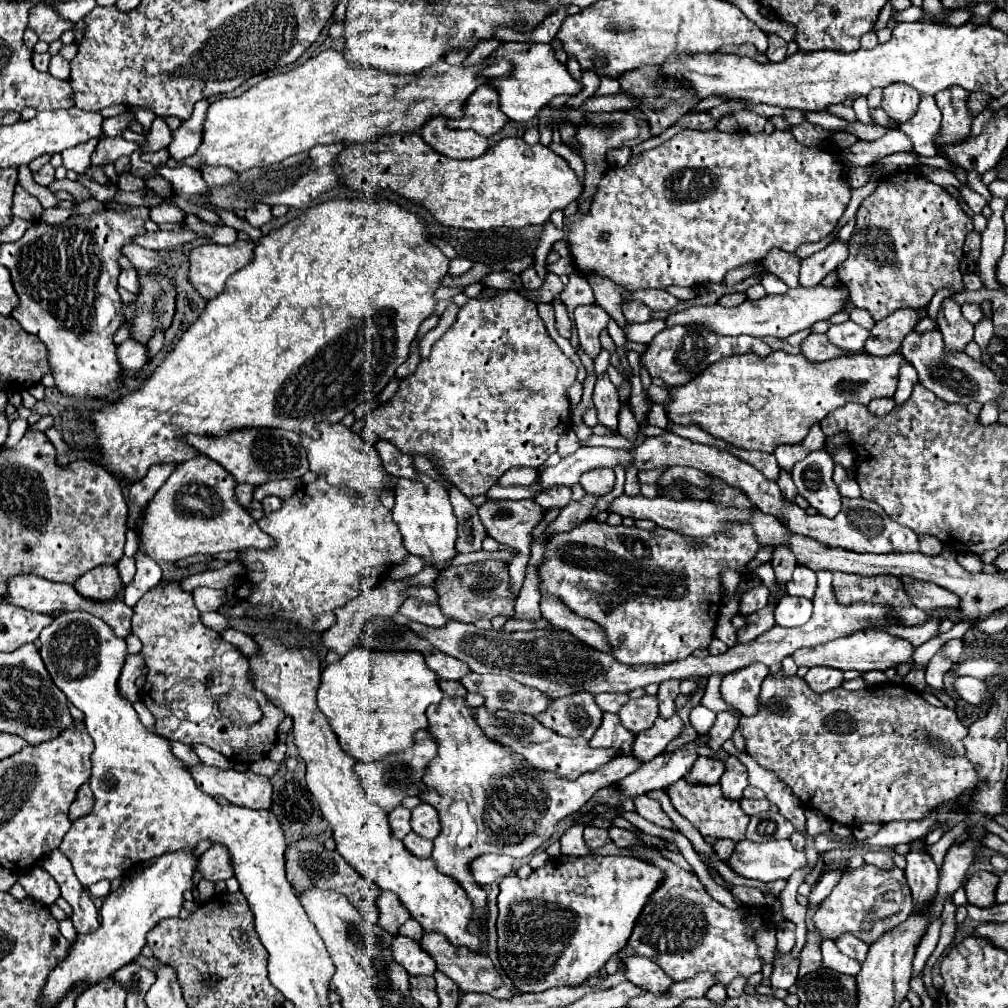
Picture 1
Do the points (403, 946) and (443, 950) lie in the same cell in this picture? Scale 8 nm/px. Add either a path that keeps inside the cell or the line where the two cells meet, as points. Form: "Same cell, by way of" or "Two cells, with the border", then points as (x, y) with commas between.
Two cells, with the border (420, 942), (422, 948), (424, 950), (427, 950), (432, 955), (433, 961), (436, 961), (437, 971)

